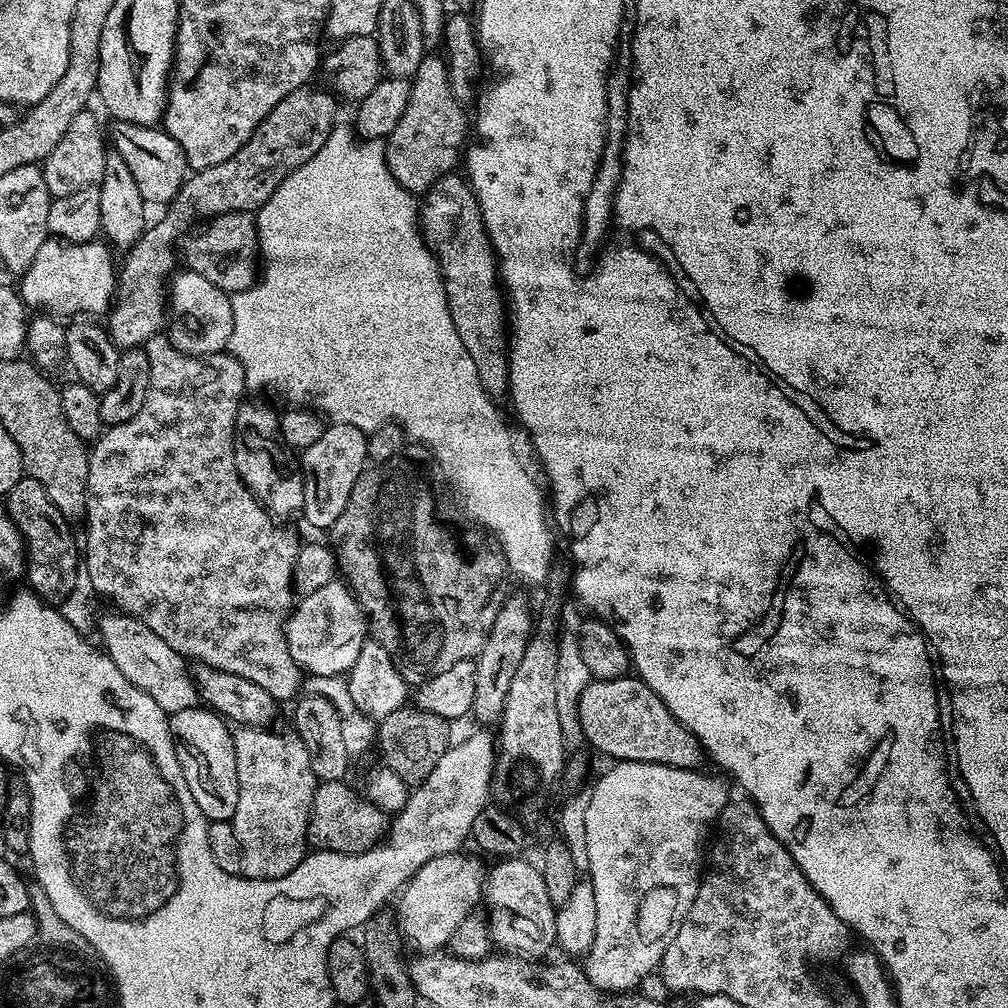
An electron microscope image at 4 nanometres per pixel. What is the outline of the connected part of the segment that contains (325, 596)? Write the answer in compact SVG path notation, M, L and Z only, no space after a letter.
M333 579L328 585L298 600L288 621L284 623L286 646L290 658L300 667L301 673L312 676L343 677L354 666L358 650L369 639L368 622L356 596L348 585Z

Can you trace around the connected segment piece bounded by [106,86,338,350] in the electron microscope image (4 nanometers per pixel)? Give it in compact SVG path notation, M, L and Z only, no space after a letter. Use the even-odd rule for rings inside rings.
M305 86L286 94L286 98L282 98L282 102L278 102L278 106L274 106L274 110L270 110L266 118L262 118L262 122L254 130L254 134L250 134L250 138L244 143L242 150L238 150L238 154L226 158L226 162L218 162L218 166L193 171L185 179L180 193L172 199L171 204L167 205L165 212L168 213L157 224L149 223L144 233L134 242L134 246L127 249L125 256L128 257L125 258L124 265L121 263L118 268L116 294L112 298L112 307L106 313L106 319L108 319L106 331L117 348L127 350L141 347L165 327L166 285L178 268L178 245L185 233L197 223L196 216L211 218L227 212L255 213L264 205L266 198L270 198L270 194L278 190L278 186L291 172L298 170L298 166L310 162L310 158L318 154L318 150L326 142L326 138L337 123L338 100L331 91L323 92L320 88L312 87Z

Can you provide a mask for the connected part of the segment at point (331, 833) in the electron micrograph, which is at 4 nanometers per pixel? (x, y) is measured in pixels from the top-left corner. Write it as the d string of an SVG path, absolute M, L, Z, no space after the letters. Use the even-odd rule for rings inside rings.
M344 780L317 783L308 819L308 842L313 849L342 854L366 852L375 848L385 835L385 813L363 797L356 797L346 785Z

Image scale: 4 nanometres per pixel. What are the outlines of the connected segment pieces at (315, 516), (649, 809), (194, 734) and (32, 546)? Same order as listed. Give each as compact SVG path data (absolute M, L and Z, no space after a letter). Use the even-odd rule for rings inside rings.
M329 423L322 438L299 453L298 471L304 482L302 516L308 519L310 527L331 530L334 522L338 522L338 514L346 507L354 482L358 482L369 463L367 444L368 436L354 426Z
M621 760L613 763L611 767L609 772L601 774L600 781L596 785L591 786L589 806L586 807L586 847L589 855L589 868L586 872L594 886L594 907L598 916L594 922L594 942L590 946L587 956L583 957L582 971L584 977L588 979L588 983L597 992L601 994L607 994L607 992L628 994L639 989L643 980L659 969L660 959L666 954L666 946L670 946L670 942L674 942L674 934L678 934L678 926L686 918L686 914L698 894L702 879L702 861L706 856L706 841L709 839L710 829L720 819L721 810L730 802L729 781L720 774L707 776L704 770L675 768L669 764L655 764L654 762Z
M206 706L178 710L171 713L167 721L180 773L194 796L198 810L202 810L210 822L231 821L234 806L238 806L238 766L232 741L233 729L224 717Z
M27 474L21 475L18 482L6 493L8 517L12 520L24 544L24 559L27 587L43 604L59 606L70 598L70 590L74 590L74 574L82 566L82 556L78 551L78 540L71 536L64 527L64 515L50 502L46 490L42 490L42 482Z

